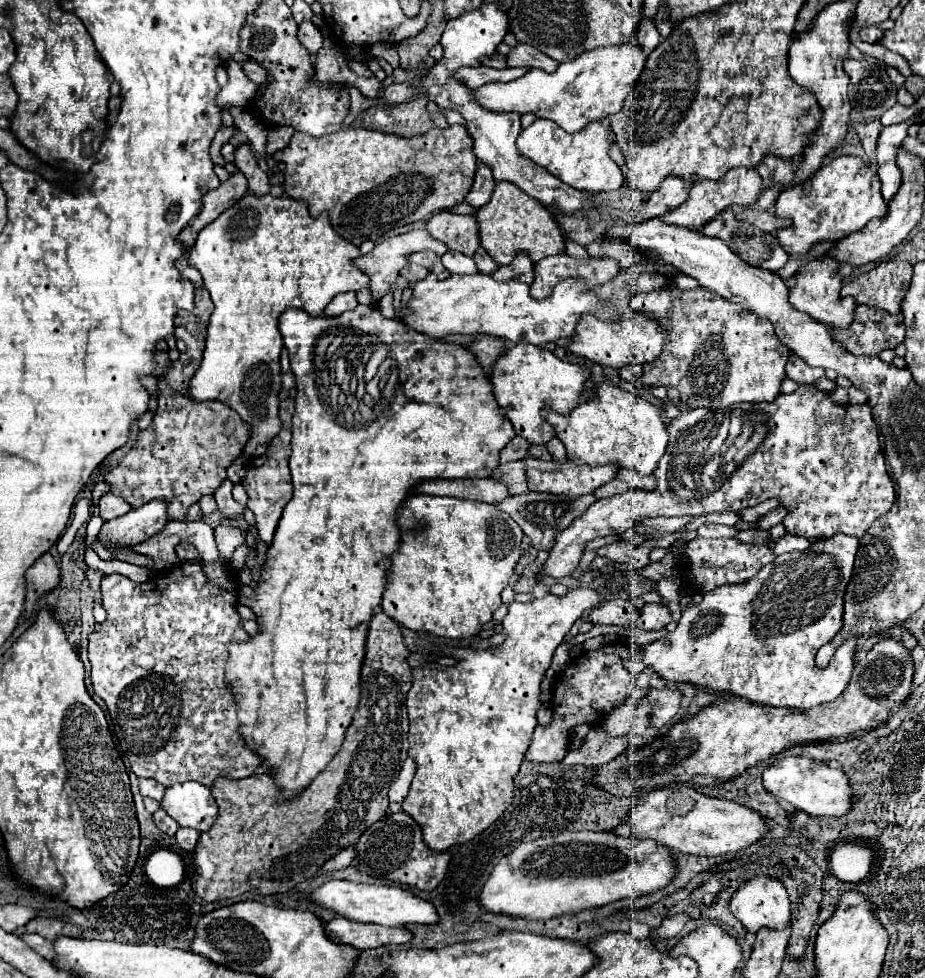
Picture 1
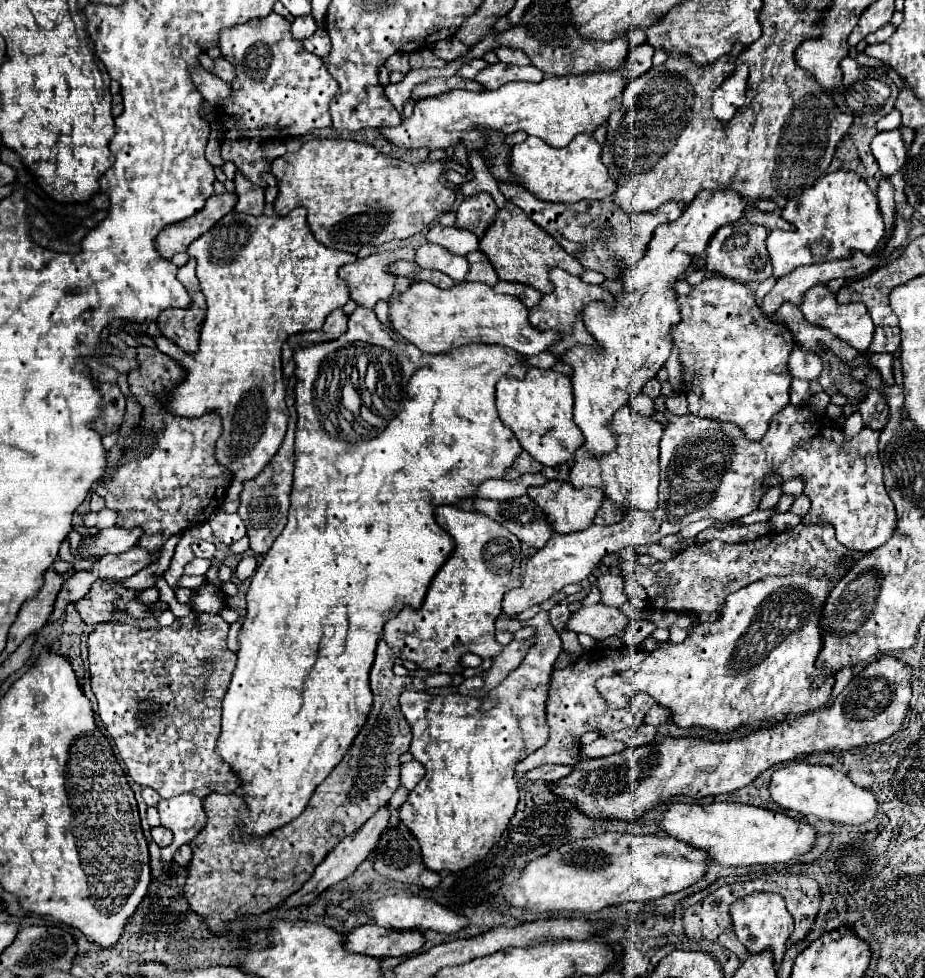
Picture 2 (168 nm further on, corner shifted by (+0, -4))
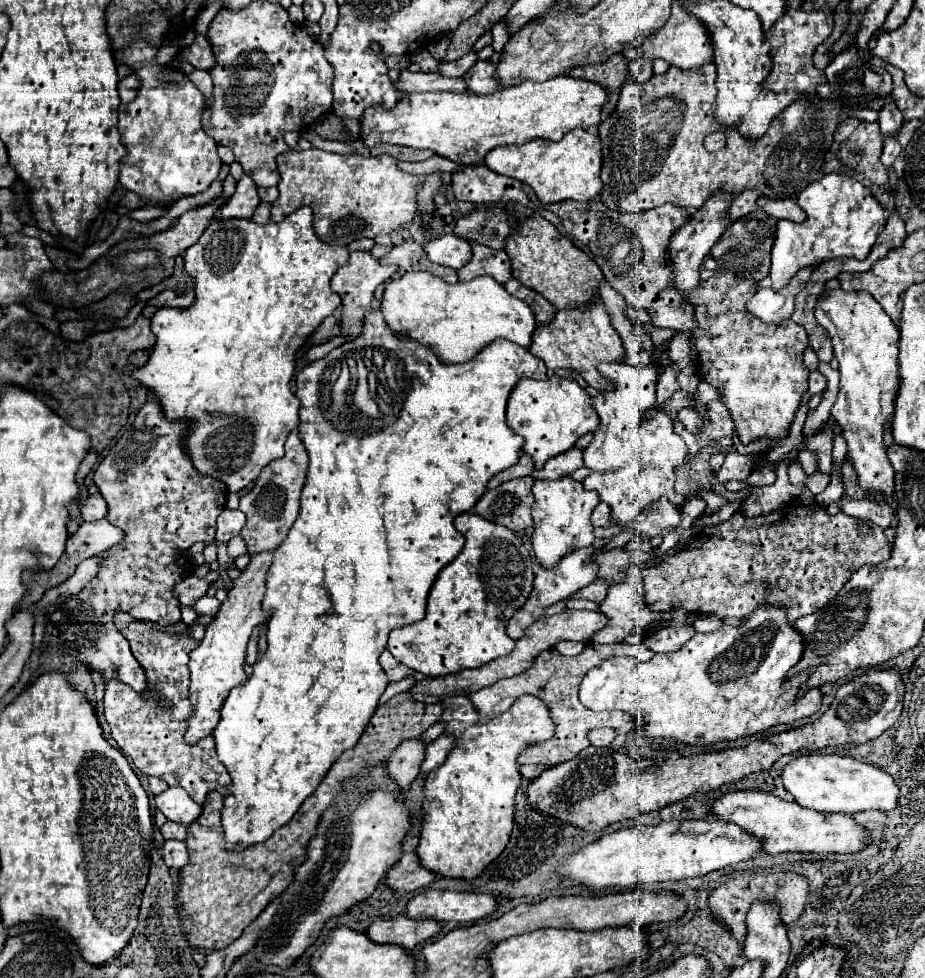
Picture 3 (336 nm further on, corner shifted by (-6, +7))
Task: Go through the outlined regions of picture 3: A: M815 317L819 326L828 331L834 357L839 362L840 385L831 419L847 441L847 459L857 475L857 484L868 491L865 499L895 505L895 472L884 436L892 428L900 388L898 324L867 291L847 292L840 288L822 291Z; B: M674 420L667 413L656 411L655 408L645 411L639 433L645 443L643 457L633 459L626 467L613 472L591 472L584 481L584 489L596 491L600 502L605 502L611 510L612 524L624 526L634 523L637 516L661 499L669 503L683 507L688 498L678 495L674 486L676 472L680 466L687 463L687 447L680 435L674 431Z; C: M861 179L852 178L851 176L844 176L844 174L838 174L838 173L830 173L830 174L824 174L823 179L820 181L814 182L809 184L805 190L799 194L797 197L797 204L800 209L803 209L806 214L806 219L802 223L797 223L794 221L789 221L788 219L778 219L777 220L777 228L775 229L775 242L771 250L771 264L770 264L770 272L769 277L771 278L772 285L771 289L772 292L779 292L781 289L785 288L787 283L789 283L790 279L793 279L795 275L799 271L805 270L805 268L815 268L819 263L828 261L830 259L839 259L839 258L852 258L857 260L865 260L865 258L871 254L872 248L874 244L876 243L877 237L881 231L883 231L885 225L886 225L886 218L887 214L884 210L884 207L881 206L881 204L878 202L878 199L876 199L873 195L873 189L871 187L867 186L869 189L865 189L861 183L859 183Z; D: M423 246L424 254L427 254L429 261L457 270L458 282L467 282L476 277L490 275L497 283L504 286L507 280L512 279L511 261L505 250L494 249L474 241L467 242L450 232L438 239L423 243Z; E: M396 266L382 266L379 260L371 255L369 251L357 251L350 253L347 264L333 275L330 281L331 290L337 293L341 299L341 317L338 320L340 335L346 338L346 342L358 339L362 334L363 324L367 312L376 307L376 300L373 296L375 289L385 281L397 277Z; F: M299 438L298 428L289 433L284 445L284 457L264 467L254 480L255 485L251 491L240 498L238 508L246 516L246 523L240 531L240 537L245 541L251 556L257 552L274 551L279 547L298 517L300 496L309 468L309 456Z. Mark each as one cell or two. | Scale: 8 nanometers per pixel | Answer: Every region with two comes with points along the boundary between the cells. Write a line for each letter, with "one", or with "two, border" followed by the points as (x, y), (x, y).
A: one
B: one
C: one
D: two, border (470, 242), (470, 258), (457, 270)
E: one
F: one

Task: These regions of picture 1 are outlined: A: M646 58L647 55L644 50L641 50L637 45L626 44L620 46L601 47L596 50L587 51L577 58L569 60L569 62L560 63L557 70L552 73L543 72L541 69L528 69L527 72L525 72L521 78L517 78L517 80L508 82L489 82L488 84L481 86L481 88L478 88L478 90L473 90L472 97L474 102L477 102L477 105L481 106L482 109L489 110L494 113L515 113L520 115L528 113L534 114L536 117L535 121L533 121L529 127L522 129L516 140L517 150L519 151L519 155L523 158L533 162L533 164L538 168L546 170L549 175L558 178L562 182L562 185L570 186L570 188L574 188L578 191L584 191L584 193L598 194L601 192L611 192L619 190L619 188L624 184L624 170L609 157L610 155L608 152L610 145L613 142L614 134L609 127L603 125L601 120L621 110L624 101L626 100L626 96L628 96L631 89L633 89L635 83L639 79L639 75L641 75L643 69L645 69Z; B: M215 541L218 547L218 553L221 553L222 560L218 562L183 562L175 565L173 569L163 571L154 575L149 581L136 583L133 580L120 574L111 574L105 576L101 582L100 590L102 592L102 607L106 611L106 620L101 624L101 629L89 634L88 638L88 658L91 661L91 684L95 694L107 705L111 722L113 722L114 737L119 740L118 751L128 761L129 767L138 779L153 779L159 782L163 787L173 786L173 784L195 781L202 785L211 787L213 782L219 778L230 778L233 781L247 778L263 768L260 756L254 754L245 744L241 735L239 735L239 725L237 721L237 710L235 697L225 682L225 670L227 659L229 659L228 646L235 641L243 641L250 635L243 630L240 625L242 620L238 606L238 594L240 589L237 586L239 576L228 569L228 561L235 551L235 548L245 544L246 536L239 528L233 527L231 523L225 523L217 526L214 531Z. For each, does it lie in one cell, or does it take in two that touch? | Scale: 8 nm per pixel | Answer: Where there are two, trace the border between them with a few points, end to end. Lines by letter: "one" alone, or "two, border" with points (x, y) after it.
A: two, border (536, 119), (551, 119), (562, 129), (570, 132), (577, 131), (590, 121), (600, 121)
B: one

